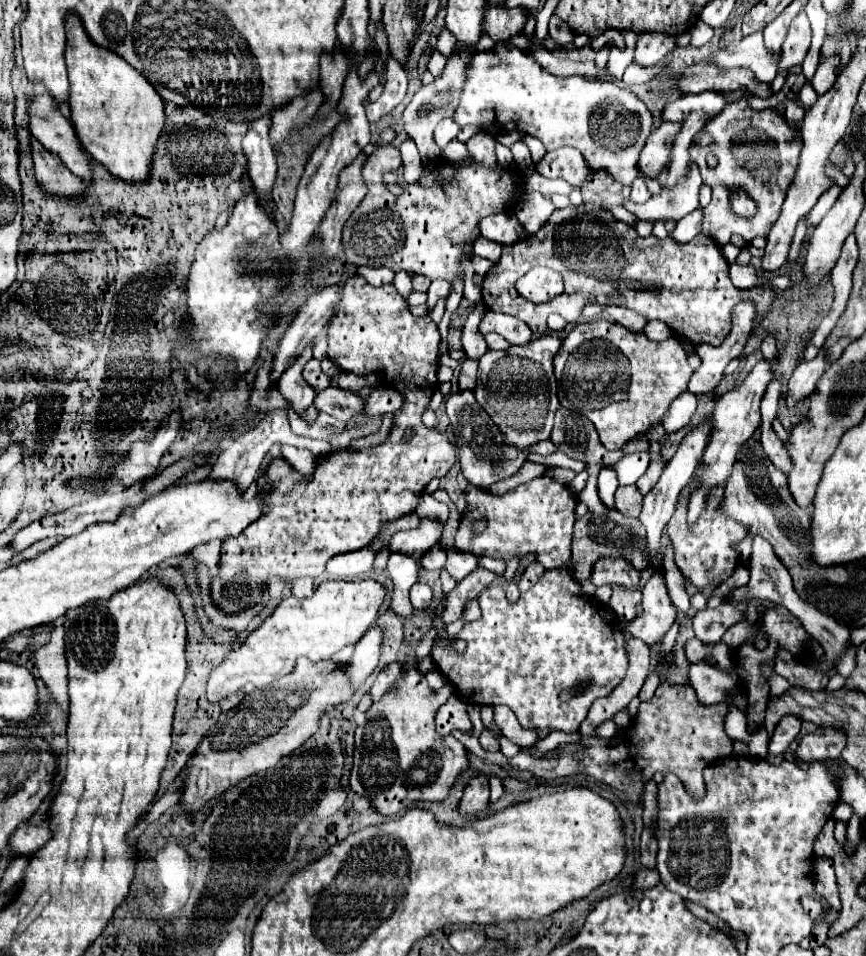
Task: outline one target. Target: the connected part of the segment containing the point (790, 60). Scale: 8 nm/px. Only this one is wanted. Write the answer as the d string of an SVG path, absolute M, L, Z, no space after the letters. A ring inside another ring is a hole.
M791 25L787 39L783 43L783 57L779 63L779 71L785 71L793 65L801 65L811 43L811 27L807 25Z

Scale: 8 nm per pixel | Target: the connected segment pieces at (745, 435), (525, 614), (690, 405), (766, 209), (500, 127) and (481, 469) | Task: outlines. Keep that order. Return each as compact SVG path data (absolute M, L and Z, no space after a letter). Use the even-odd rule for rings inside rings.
M757 363L753 367L753 371L747 375L747 379L733 391L725 393L723 397L719 397L715 401L715 411L711 415L711 435L709 435L709 443L703 451L703 459L699 463L699 469L695 471L695 479L697 479L697 487L689 493L689 513L687 513L687 525L693 525L695 519L699 519L703 507L707 505L707 497L711 493L713 487L717 485L725 485L727 479L731 477L731 467L735 463L735 455L739 451L739 447L753 435L753 431L759 427L761 417L759 417L759 403L761 397L767 389L767 385L773 381L773 373L769 369L767 363Z
M563 567L563 569L545 571L543 579L537 581L527 593L521 593L521 597L519 597L517 603L509 603L509 601L505 599L505 591L503 591L501 587L495 587L495 585L487 587L487 589L479 595L477 601L479 601L479 605L481 605L481 617L479 617L477 621L473 621L473 623L465 623L463 629L461 629L461 633L455 635L457 639L467 641L467 653L459 657L459 655L455 655L455 653L451 653L451 651L443 651L441 647L435 647L435 649L431 651L431 657L433 657L435 665L437 665L437 667L441 669L441 673L453 683L455 695L457 695L459 699L467 699L467 701L471 701L471 703L491 705L491 707L493 707L493 705L507 705L507 707L513 709L513 713L517 715L519 725L521 725L523 729L537 731L537 733L539 733L539 739L545 739L545 737L547 737L549 733L553 733L553 731L565 731L565 733L579 731L579 725L581 725L581 721L585 719L591 703L593 703L595 699L599 699L599 697L609 695L609 693L625 679L625 673L627 673L627 667L629 667L629 651L627 651L627 641L625 641L625 635L623 635L623 623L617 619L617 615L615 615L611 609L603 609L603 607L607 607L607 605L603 605L601 601L597 601L597 599L591 597L591 595L585 595L585 593L581 591L581 585L571 577L571 573L569 573L565 567ZM585 679L591 679L593 685L591 685L583 695L579 695L579 697L575 697L575 699L571 699L571 701L567 701L567 703L563 703L563 701L559 699L561 689L565 689L565 687L569 687L569 685L573 685L573 683L577 683L577 681L585 681Z
M683 391L681 399L675 399L675 403L671 403L667 415L661 419L665 433L675 433L675 431L683 429L685 425L689 425L691 415L695 413L695 407L697 407L695 395L691 391Z
M745 99L727 103L725 109L707 121L707 125L695 135L693 147L697 149L715 149L719 165L703 173L703 183L713 189L711 203L703 209L703 231L711 235L717 243L727 243L733 233L739 233L743 239L751 241L757 235L767 237L775 219L779 217L783 195L795 177L801 151L801 135L797 129L791 129L789 123L775 115L773 111L753 111L747 107ZM727 187L739 187L747 191L757 203L757 215L751 219L735 219L731 215L731 191Z
M511 43L473 55L453 121L475 125L493 137L513 129L523 131L537 137L547 151L571 145L581 151L591 171L603 171L621 185L629 185L639 175L639 151L653 129L651 111L629 89L613 81L555 77Z
M453 391L447 399L447 415L451 419L451 427L457 439L459 449L459 463L461 463L461 475L475 487L489 487L501 479L507 479L519 471L519 467L525 463L525 455L513 447L503 445L503 435L495 427L495 423L489 419L489 415L481 409L477 403L473 391Z

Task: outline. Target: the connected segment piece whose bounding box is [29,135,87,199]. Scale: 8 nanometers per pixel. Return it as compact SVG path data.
M33 135L29 137L31 145L31 159L35 167L35 179L37 185L55 197L65 199L79 199L87 191L87 183L83 183L79 177L75 177L57 155L49 153Z

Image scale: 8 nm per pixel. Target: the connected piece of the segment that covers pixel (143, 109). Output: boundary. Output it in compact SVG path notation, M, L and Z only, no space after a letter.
M75 15L67 17L65 29L67 29L65 63L69 71L69 83L71 83L71 97L69 97L71 121L75 125L75 131L83 149L97 163L101 163L113 177L123 179L125 183L135 187L145 185L151 177L155 147L165 127L165 101L155 91L155 87L141 73L137 73L129 63L125 63L119 55L113 55L111 51L89 43L89 37Z

